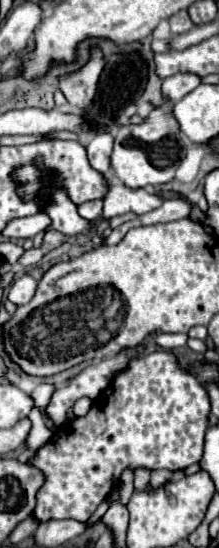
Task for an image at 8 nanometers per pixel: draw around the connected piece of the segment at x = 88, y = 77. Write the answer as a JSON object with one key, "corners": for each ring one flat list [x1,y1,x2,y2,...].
{"corners":[[93,50,91,60,79,72,61,78,59,88,65,94,67,102,79,110,87,110,97,94,101,72,103,72,103,54,99,50]]}

